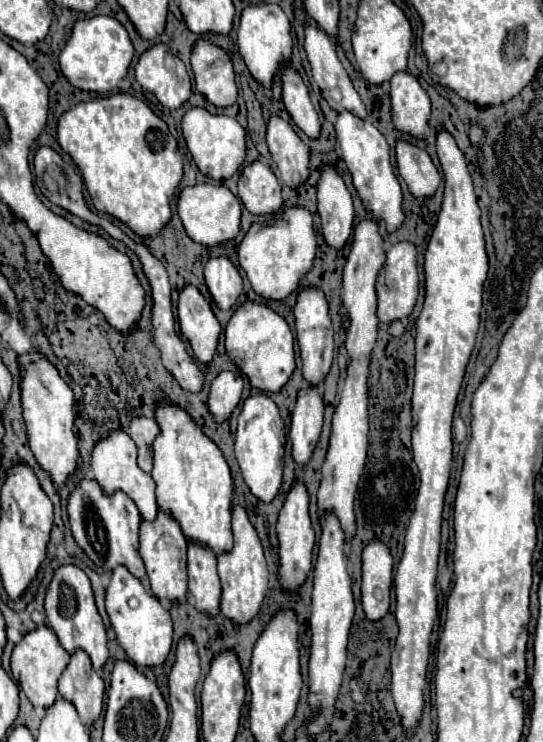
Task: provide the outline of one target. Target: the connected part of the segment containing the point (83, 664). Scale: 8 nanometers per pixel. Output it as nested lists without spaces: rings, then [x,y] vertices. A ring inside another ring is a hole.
[[[83,650],[71,654],[71,660],[59,678],[59,694],[77,708],[87,726],[101,714],[105,684]]]

